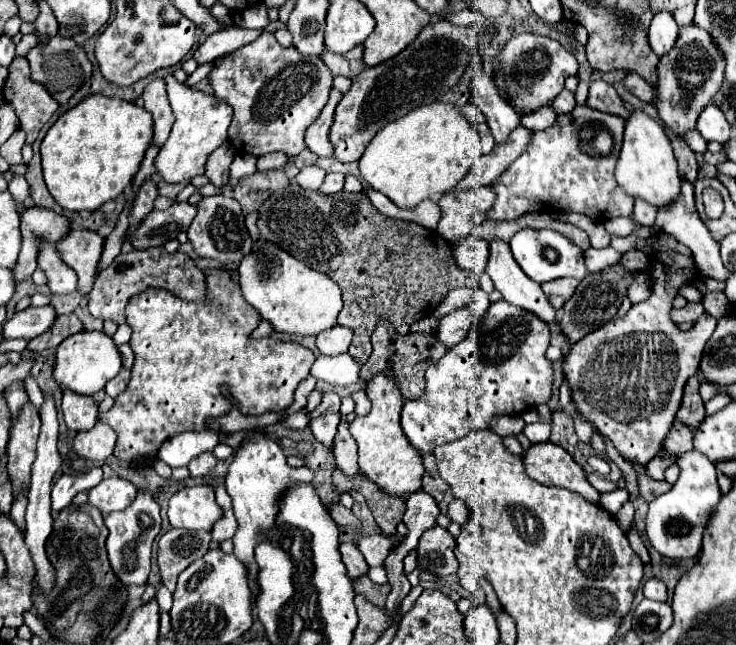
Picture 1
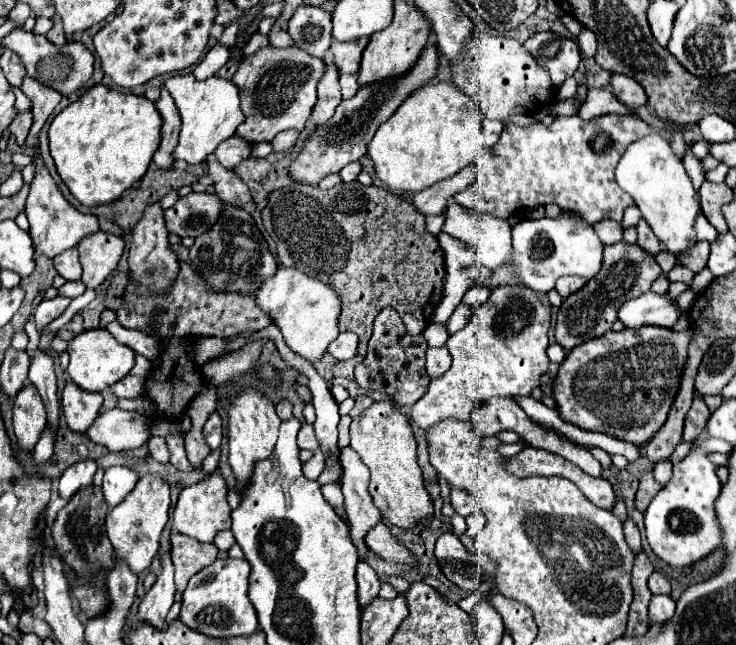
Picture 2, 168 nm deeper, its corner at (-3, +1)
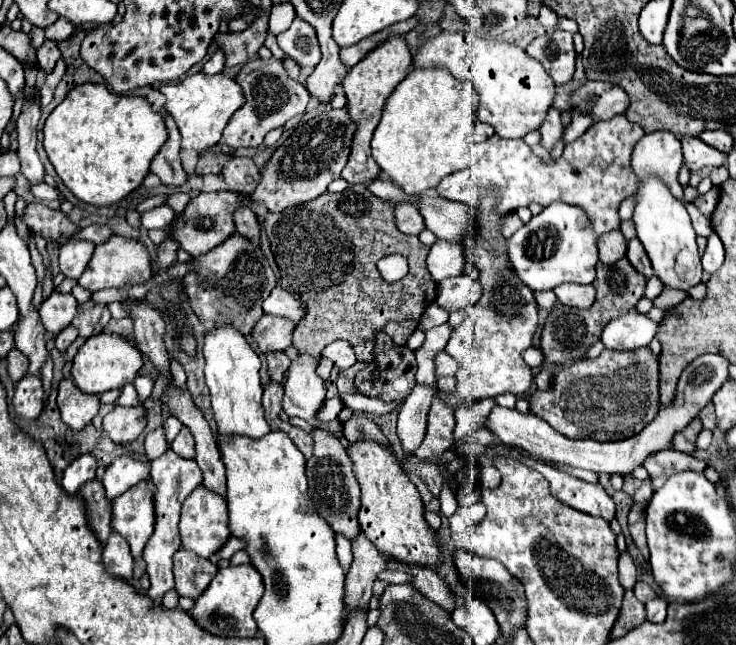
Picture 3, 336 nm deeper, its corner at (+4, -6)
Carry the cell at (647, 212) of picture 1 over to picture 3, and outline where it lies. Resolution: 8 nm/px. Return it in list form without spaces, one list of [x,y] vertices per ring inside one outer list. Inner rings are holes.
[[[631,239],[629,241],[629,247],[627,247],[627,259],[629,263],[645,277],[653,277],[653,267],[649,263],[649,257],[645,253],[645,249],[641,247],[641,241],[639,239]]]

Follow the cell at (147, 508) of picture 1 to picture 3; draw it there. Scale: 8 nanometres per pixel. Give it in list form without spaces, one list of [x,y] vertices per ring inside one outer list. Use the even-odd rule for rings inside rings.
[[[147,481],[137,483],[125,495],[113,501],[113,531],[121,533],[131,545],[133,557],[141,557],[147,539],[153,533],[155,511],[153,511],[153,491]]]

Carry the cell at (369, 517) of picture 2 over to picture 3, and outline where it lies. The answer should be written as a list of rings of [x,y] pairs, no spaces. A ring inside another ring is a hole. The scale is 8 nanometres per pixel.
[[[361,533],[353,539],[353,563],[345,579],[345,619],[353,607],[367,607],[371,599],[371,587],[377,577],[385,569],[383,555],[375,549],[375,545]]]

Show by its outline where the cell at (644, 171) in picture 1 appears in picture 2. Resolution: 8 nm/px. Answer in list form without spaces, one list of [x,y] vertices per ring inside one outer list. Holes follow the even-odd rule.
[[[652,132],[650,136],[644,136],[626,148],[616,166],[616,182],[634,198],[642,216],[668,252],[680,254],[696,244],[692,226],[700,208],[698,192],[692,188],[682,160],[674,156],[668,140],[662,134]]]

